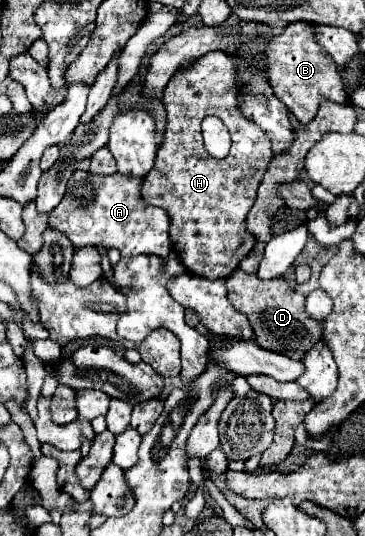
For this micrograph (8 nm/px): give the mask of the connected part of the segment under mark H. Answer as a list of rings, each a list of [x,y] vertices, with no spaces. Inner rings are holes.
[[[214,51],[204,59],[196,61],[192,67],[176,73],[168,87],[164,89],[164,107],[168,113],[168,125],[164,143],[158,149],[154,167],[144,177],[142,197],[148,205],[160,207],[170,217],[170,241],[172,249],[188,269],[188,273],[204,277],[204,279],[226,279],[240,261],[254,249],[256,237],[246,229],[246,217],[256,201],[256,191],[262,181],[262,175],[268,169],[268,161],[272,161],[272,141],[268,141],[266,133],[252,121],[244,117],[238,109],[238,97],[244,79],[234,71],[234,63],[228,55]],[[206,115],[218,115],[230,131],[232,147],[224,159],[214,159],[202,143],[201,123]]]

